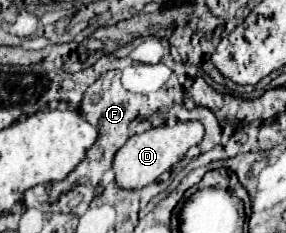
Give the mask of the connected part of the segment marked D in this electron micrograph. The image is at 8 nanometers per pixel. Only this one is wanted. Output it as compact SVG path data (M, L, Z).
M176 122L176 124L164 124L152 130L146 130L142 134L132 136L114 156L114 172L116 172L116 184L126 190L140 190L152 182L156 182L166 170L170 170L176 162L180 162L188 148L198 146L204 138L204 128L200 122Z

